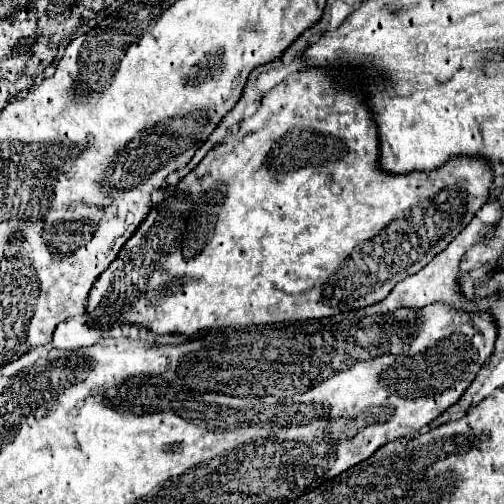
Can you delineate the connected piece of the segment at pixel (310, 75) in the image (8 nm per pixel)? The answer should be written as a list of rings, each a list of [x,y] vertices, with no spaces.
[[[302,69],[290,73],[282,83],[278,83],[264,95],[258,111],[252,117],[242,119],[240,129],[236,133],[228,133],[228,137],[224,137],[222,143],[214,145],[208,151],[208,155],[196,165],[196,169],[192,169],[184,177],[184,187],[178,185],[176,191],[166,187],[162,205],[156,205],[148,213],[148,219],[140,223],[136,233],[120,249],[118,257],[96,279],[86,303],[88,325],[100,331],[104,331],[106,325],[108,329],[116,325],[118,327],[138,325],[138,327],[146,327],[148,333],[156,333],[156,335],[178,333],[192,337],[200,331],[206,329],[210,331],[220,327],[258,327],[258,325],[274,325],[288,321],[292,323],[292,321],[324,319],[382,301],[400,281],[404,281],[404,277],[410,277],[412,273],[420,271],[440,251],[444,251],[446,245],[470,223],[474,213],[488,199],[490,183],[494,177],[488,163],[474,157],[454,157],[446,165],[434,171],[412,171],[396,177],[384,175],[376,165],[376,157],[378,157],[376,125],[362,97],[358,93],[352,93],[346,81],[348,79],[342,79],[342,73],[324,71],[324,69]]]

